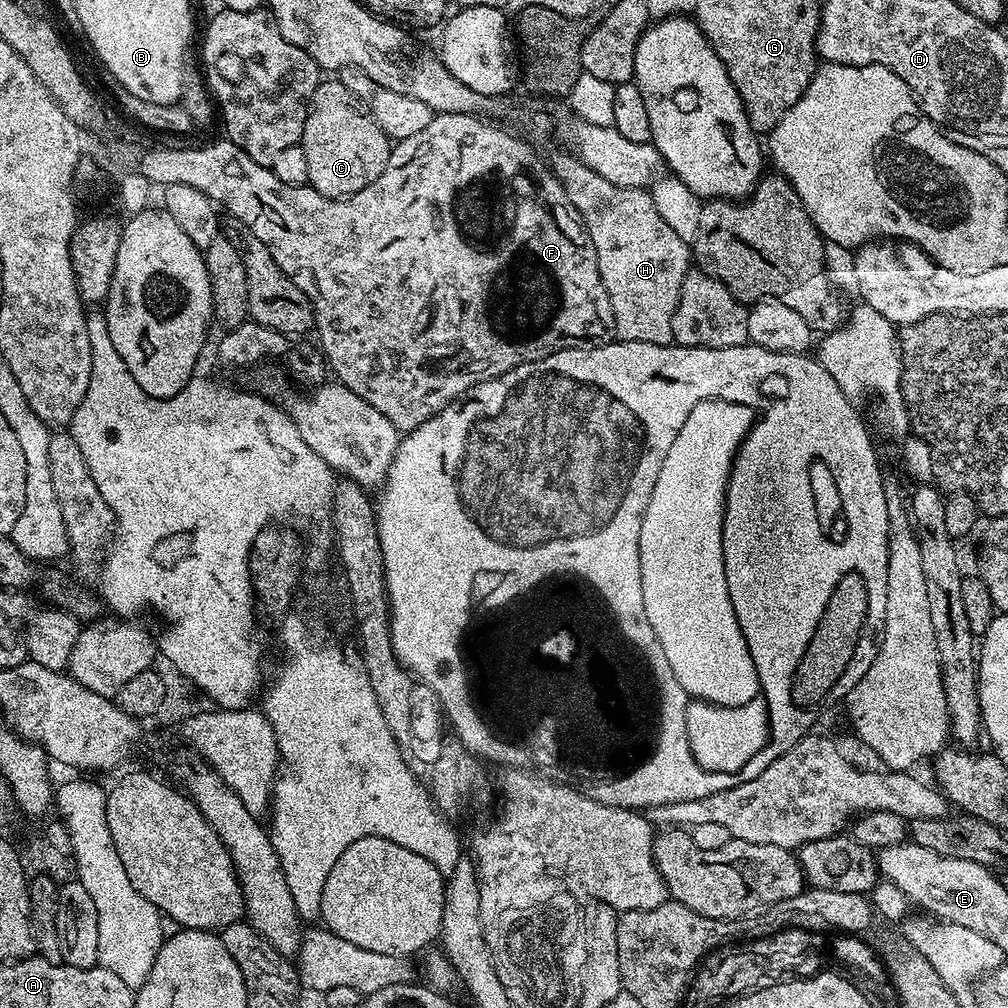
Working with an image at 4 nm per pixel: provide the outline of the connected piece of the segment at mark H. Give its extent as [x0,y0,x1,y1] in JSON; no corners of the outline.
[550,155,690,344]

